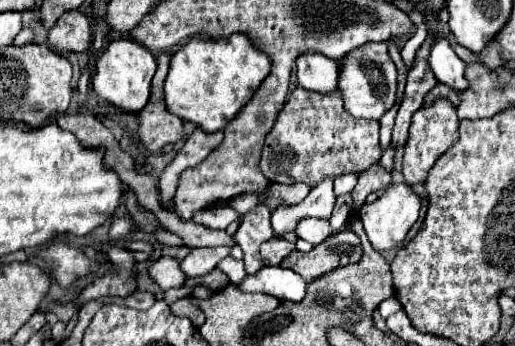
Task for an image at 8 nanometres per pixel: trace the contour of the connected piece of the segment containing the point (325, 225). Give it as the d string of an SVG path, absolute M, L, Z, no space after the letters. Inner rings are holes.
M307 217L307 219L301 219L301 221L297 223L295 233L297 233L297 237L309 241L311 245L317 245L317 243L321 243L323 239L327 239L333 231L331 231L331 227L329 227L329 221Z

